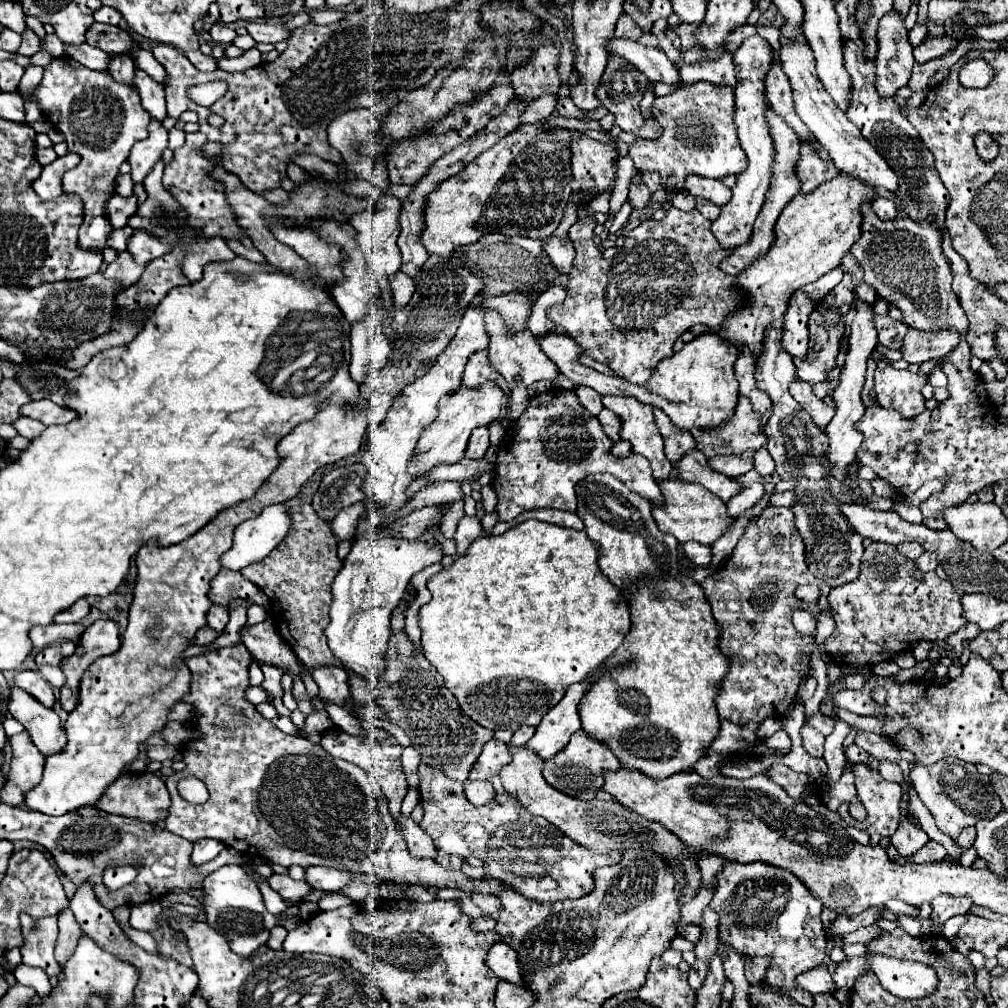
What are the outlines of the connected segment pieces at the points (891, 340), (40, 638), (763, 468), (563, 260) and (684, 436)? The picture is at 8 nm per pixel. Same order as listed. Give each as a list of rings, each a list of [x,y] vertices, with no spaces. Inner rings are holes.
[[[877,315],[875,329],[879,333],[879,345],[889,349],[899,349],[901,339],[907,333],[907,325],[903,321],[893,321],[889,315]]]
[[[49,623],[49,625],[35,625],[29,631],[29,639],[33,643],[33,647],[47,647],[65,639],[73,639],[77,641],[79,635],[83,633],[81,625],[57,625],[57,623]]]
[[[765,447],[755,451],[755,455],[753,455],[753,469],[757,473],[761,473],[761,475],[769,475],[769,473],[775,471],[775,463],[773,463],[773,459],[771,459],[771,455],[769,455],[769,451]]]
[[[547,237],[545,239],[545,251],[551,257],[551,263],[557,267],[559,273],[569,273],[571,265],[573,265],[573,257],[575,257],[575,249],[573,243],[569,241],[569,237]]]
[[[653,407],[655,415],[655,425],[659,427],[663,441],[665,441],[665,455],[673,461],[673,457],[681,457],[681,453],[687,453],[689,449],[695,447],[695,441],[689,431],[679,429],[673,425],[673,421],[657,407]]]

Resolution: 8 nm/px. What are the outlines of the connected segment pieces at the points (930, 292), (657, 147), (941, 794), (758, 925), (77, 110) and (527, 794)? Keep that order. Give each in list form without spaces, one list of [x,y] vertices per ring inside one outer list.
[[[867,205],[863,207],[863,213],[865,213],[865,221],[861,225],[861,239],[853,245],[851,253],[865,271],[865,283],[871,285],[879,297],[885,297],[891,305],[899,307],[903,311],[903,321],[909,327],[915,329],[953,327],[961,333],[961,337],[965,337],[969,321],[957,301],[957,295],[951,289],[953,277],[951,277],[949,261],[941,249],[941,233],[927,221],[913,221],[911,217],[897,217],[893,221],[883,221]]]
[[[697,81],[671,95],[657,97],[653,101],[653,119],[663,127],[663,135],[655,141],[635,141],[629,147],[629,157],[635,161],[639,171],[657,171],[661,175],[661,183],[673,191],[683,189],[683,179],[689,173],[711,179],[737,175],[745,169],[747,157],[737,141],[733,109],[733,89],[727,85],[713,85],[709,81]]]
[[[947,759],[929,767],[911,765],[909,779],[919,799],[933,813],[937,827],[951,839],[955,839],[963,827],[975,825],[981,817],[993,817],[997,815],[997,811],[1003,809],[999,797],[993,793],[993,789],[989,789],[989,777],[981,775],[975,765],[965,763],[961,759]]]
[[[733,861],[725,865],[725,869],[721,871],[721,875],[717,875],[717,879],[719,879],[717,889],[715,889],[715,895],[709,907],[717,911],[719,915],[719,937],[721,941],[731,945],[741,955],[749,955],[749,957],[771,955],[773,961],[765,975],[767,985],[777,987],[777,989],[793,989],[795,977],[799,973],[815,969],[823,963],[825,947],[827,947],[825,929],[819,917],[823,905],[805,885],[801,885],[801,881],[793,873],[779,869],[775,865],[763,863],[763,861],[755,861],[755,863]]]
[[[71,57],[53,59],[43,67],[43,79],[35,89],[41,113],[65,135],[71,153],[81,157],[81,163],[63,175],[63,195],[83,201],[83,223],[79,227],[79,247],[101,253],[107,247],[111,225],[101,211],[105,197],[113,193],[113,183],[119,165],[127,159],[133,143],[147,137],[151,115],[143,109],[139,95],[127,83],[115,83],[109,73],[89,73]]]
[[[511,743],[507,745],[507,749],[511,753],[511,763],[501,769],[501,773],[499,773],[501,783],[503,783],[505,791],[511,797],[515,797],[531,815],[545,817],[549,823],[553,823],[557,829],[561,829],[573,841],[577,841],[589,849],[601,851],[601,853],[607,853],[613,849],[625,851],[625,849],[635,847],[639,843],[649,843],[651,849],[665,855],[667,859],[675,859],[675,857],[681,859],[683,843],[677,841],[677,837],[673,837],[673,833],[663,829],[663,825],[657,825],[653,821],[637,817],[637,813],[625,809],[623,805],[617,805],[615,801],[573,799],[573,797],[569,797],[545,783],[545,779],[541,777],[543,761],[535,751],[531,751],[527,745],[515,747]]]

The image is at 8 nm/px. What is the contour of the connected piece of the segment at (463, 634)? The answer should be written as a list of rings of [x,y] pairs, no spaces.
[[[523,521],[511,527],[509,531],[505,531],[503,535],[479,537],[469,545],[469,549],[461,557],[455,559],[451,569],[447,571],[443,569],[427,581],[427,589],[431,591],[431,601],[423,605],[419,611],[423,655],[437,667],[439,675],[445,681],[445,687],[455,695],[463,713],[467,713],[473,721],[493,731],[497,727],[507,727],[511,731],[519,729],[521,725],[537,727],[543,715],[563,699],[571,683],[579,683],[591,677],[619,649],[619,645],[623,643],[625,635],[631,629],[631,613],[621,597],[621,591],[601,573],[597,559],[599,559],[599,547],[595,545],[595,541],[587,537],[585,531],[575,531],[575,529],[567,529],[567,527],[559,527],[543,521]]]

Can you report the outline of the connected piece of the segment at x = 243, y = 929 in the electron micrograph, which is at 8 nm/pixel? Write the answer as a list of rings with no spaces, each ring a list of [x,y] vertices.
[[[225,865],[213,873],[209,873],[203,881],[207,891],[209,913],[205,913],[205,921],[217,929],[221,935],[229,937],[233,943],[233,951],[247,957],[259,945],[267,943],[269,931],[277,925],[277,917],[265,909],[259,887],[249,879],[249,875],[239,865]]]

